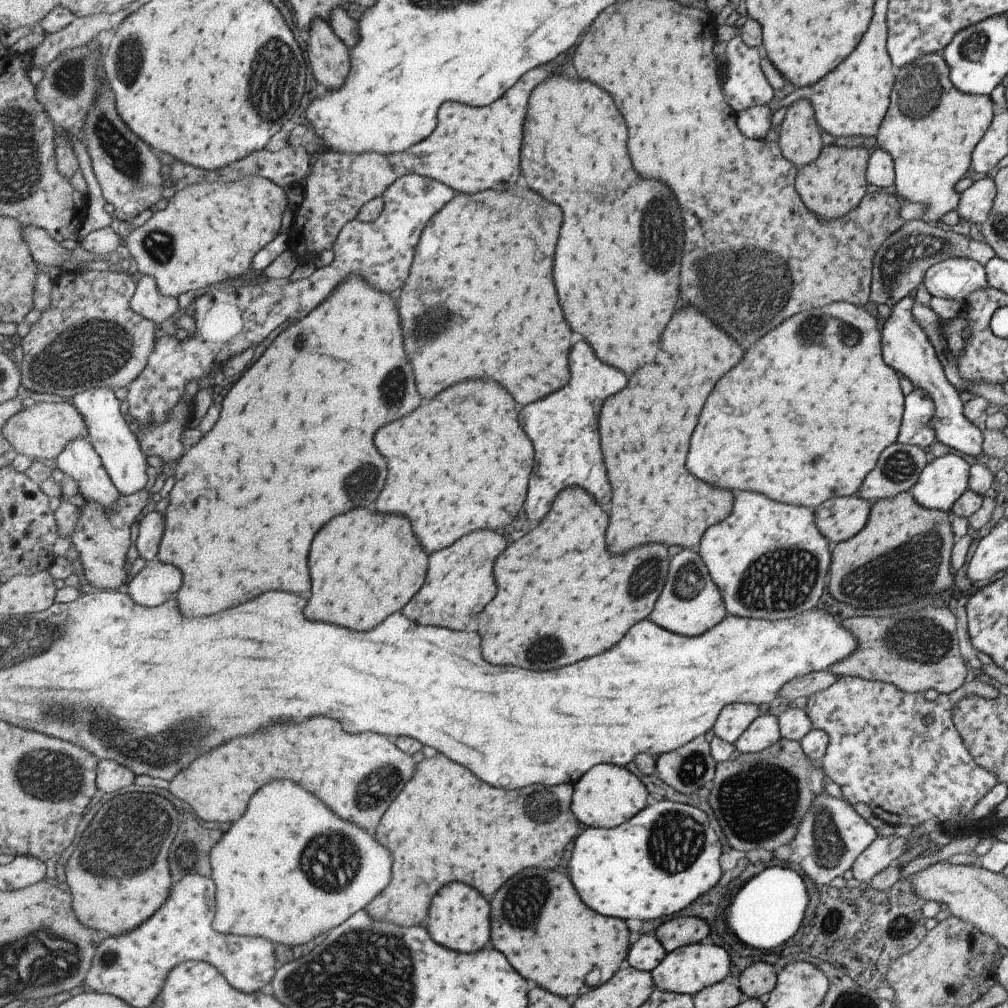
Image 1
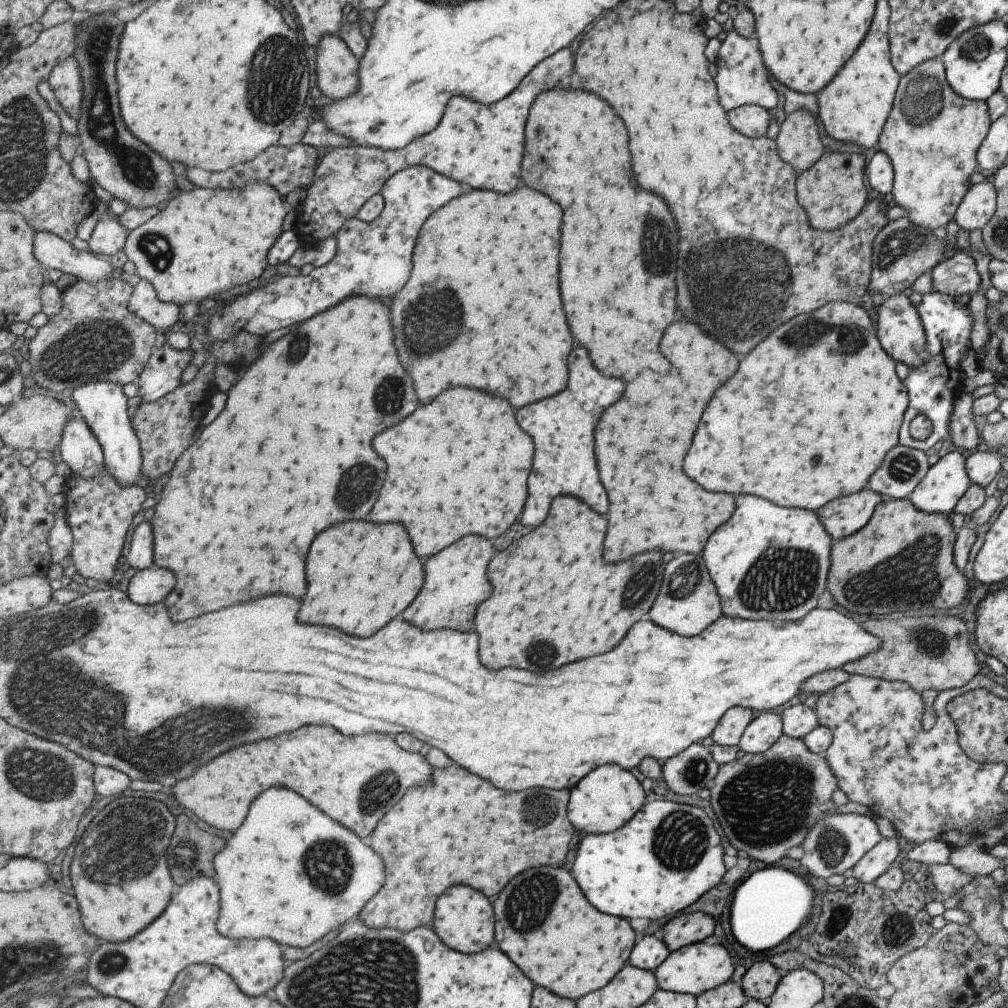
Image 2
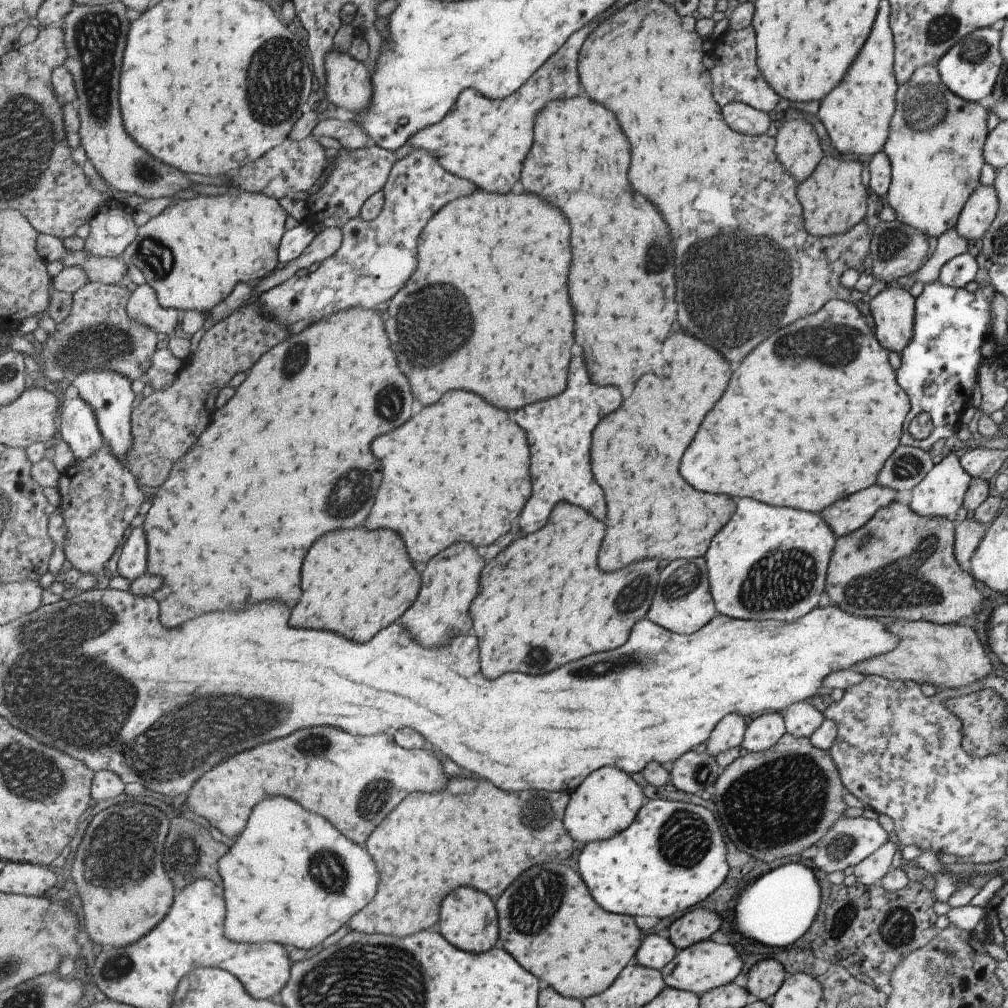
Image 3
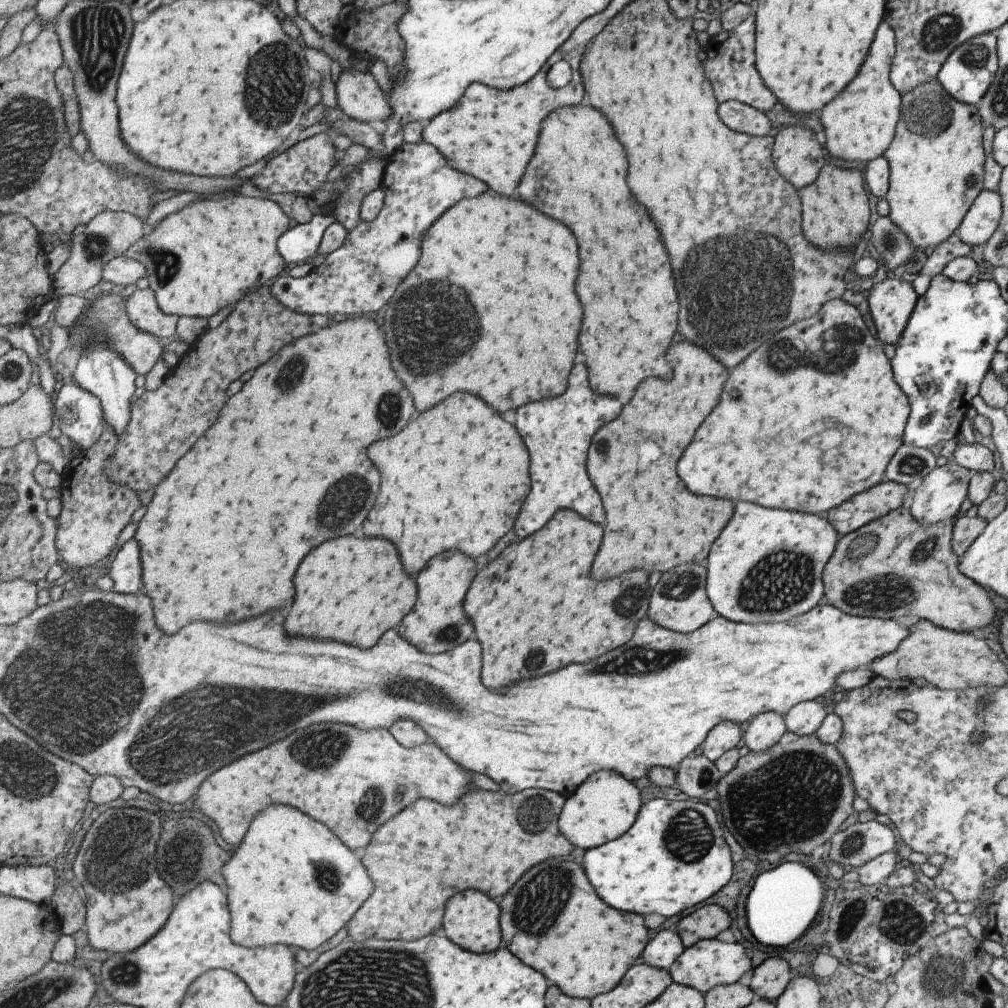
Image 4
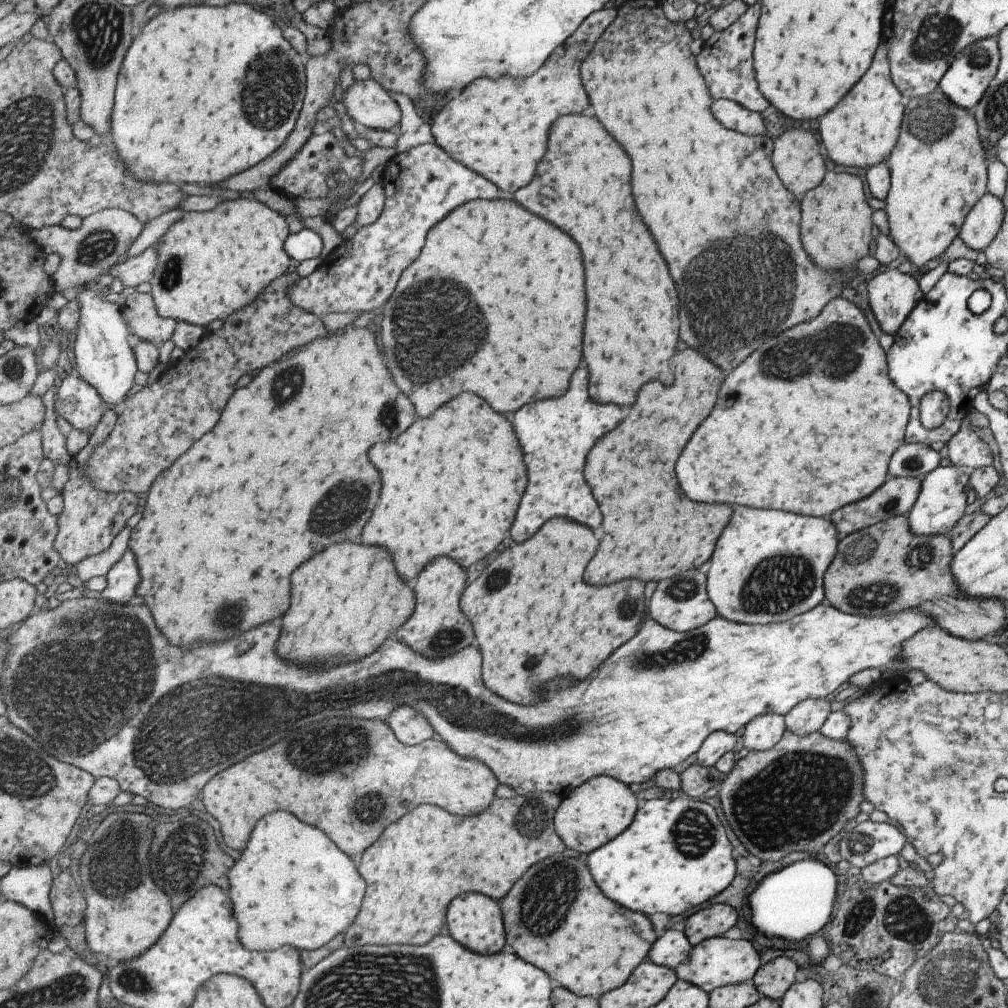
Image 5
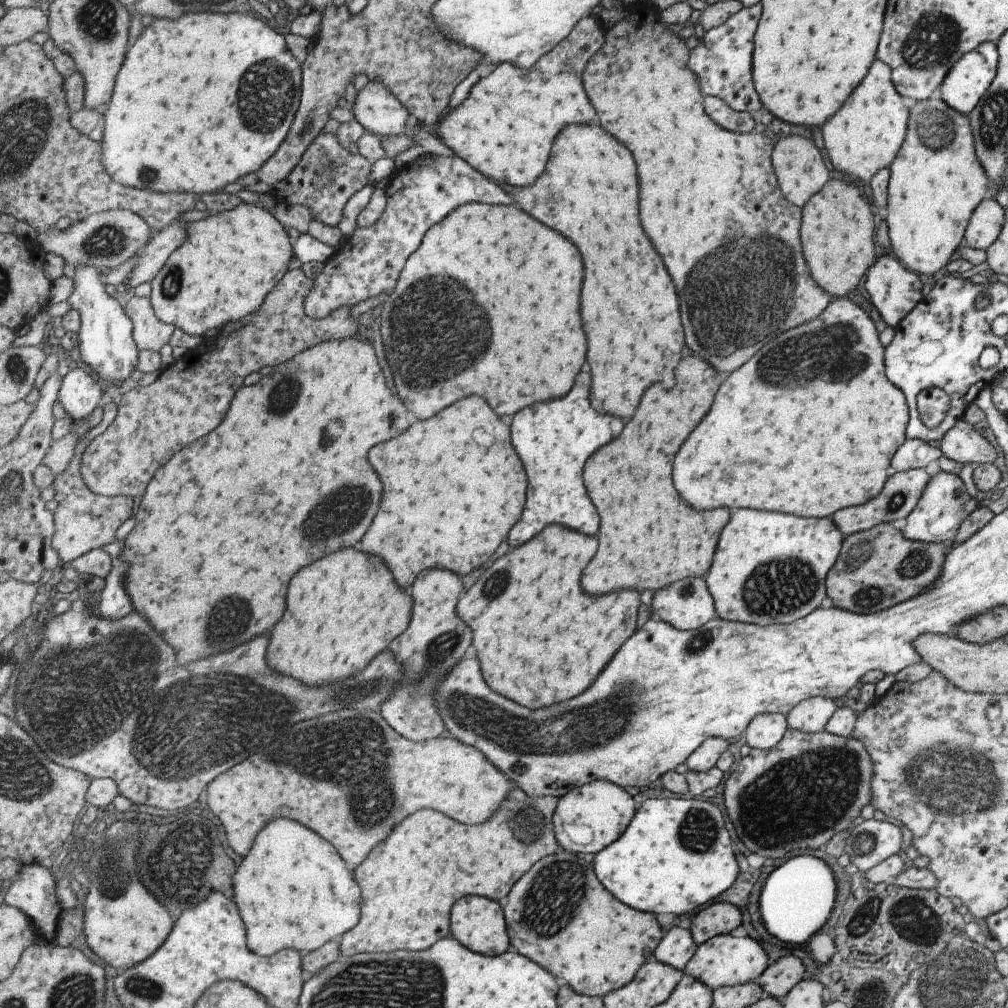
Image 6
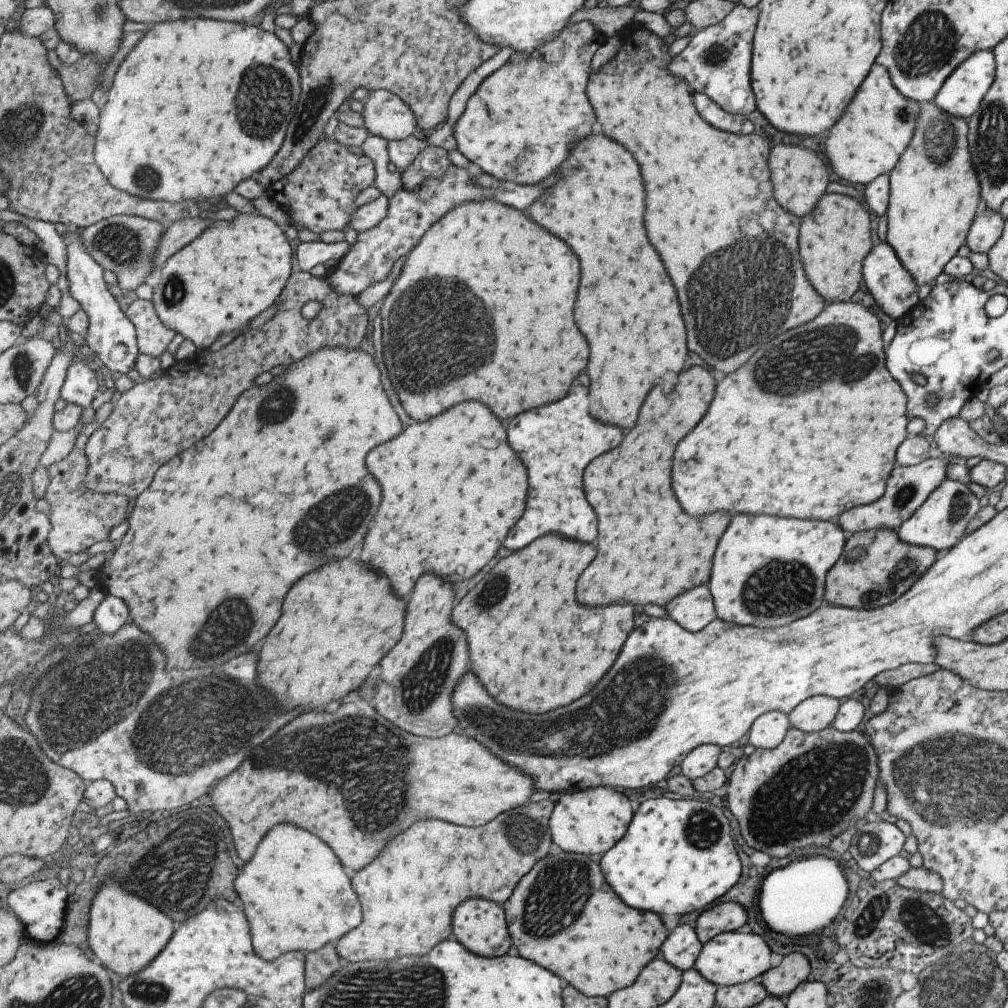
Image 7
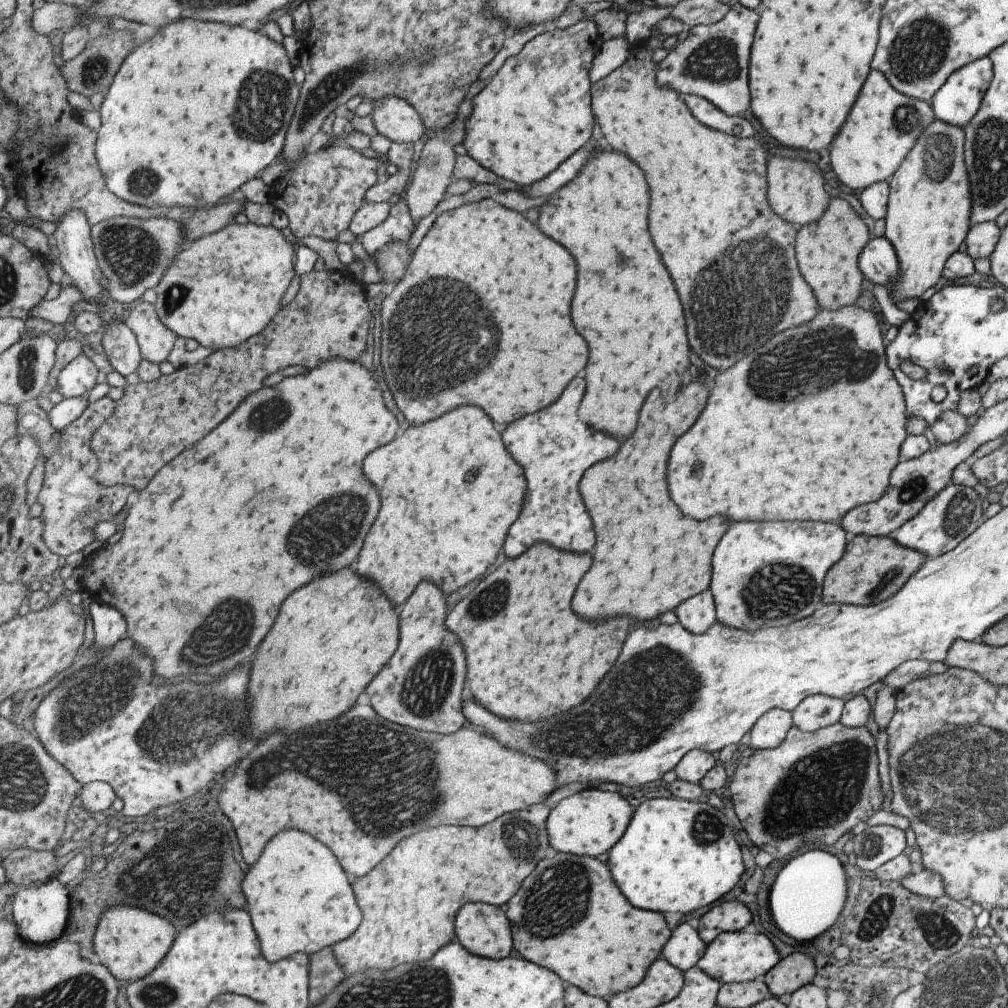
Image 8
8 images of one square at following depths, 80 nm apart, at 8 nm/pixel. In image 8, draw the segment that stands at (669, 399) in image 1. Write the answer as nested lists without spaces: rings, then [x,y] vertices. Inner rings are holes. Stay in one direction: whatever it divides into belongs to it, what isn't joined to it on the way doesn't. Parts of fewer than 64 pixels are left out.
[[[691,380],[685,384],[685,390],[681,390],[681,398],[677,398],[677,402],[665,402],[661,396],[659,396],[659,390],[651,390],[645,399],[644,405],[641,406],[641,426],[637,426],[637,434],[633,434],[633,438],[629,438],[625,442],[625,446],[621,446],[619,454],[615,454],[615,458],[609,458],[597,466],[593,466],[593,470],[589,470],[589,474],[585,474],[583,482],[581,482],[581,492],[583,492],[583,498],[585,498],[585,504],[589,506],[589,512],[593,514],[593,520],[595,520],[595,526],[597,526],[597,552],[595,552],[595,562],[593,564],[593,570],[589,574],[585,574],[585,582],[581,582],[581,586],[577,588],[577,598],[573,600],[573,610],[581,616],[587,616],[587,618],[609,618],[611,614],[629,614],[637,620],[651,620],[655,618],[659,612],[665,612],[665,610],[673,610],[673,606],[677,606],[681,600],[689,598],[689,596],[695,596],[702,590],[708,588],[710,583],[710,566],[711,564],[711,554],[713,554],[713,548],[715,544],[719,542],[719,538],[723,536],[723,532],[727,530],[729,522],[725,516],[713,516],[713,518],[707,518],[703,522],[695,522],[691,518],[685,518],[677,506],[671,502],[669,494],[667,494],[667,484],[665,484],[665,464],[667,464],[667,454],[673,446],[673,442],[685,432],[689,430],[691,422],[697,420],[699,412],[703,410],[705,406],[705,398],[707,398],[707,388],[701,384],[701,380]],[[623,508],[625,512],[629,510],[629,518],[623,518]],[[619,526],[621,528],[615,528]],[[581,598],[581,602],[579,602]]]

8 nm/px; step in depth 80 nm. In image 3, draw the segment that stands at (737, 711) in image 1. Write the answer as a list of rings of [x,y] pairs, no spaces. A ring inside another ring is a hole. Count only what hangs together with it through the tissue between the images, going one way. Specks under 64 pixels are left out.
[[[739,714],[723,716],[709,733],[706,750],[712,757],[724,750],[739,747],[744,735],[745,720]]]

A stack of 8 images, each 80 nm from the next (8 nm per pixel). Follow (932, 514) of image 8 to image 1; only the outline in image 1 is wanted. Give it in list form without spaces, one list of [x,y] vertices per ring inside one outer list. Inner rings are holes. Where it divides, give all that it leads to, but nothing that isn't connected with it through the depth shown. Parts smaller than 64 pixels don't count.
[[[957,454],[935,457],[925,463],[917,482],[910,488],[913,500],[922,507],[949,512],[951,505],[968,488],[970,466]]]

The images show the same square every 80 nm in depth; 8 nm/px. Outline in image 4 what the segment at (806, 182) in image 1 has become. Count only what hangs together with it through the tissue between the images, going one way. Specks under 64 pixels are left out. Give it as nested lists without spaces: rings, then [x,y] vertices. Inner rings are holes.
[[[824,161],[815,180],[797,190],[800,200],[800,226],[810,245],[818,249],[850,249],[860,240],[869,218],[869,202],[862,173],[856,168],[841,168]]]

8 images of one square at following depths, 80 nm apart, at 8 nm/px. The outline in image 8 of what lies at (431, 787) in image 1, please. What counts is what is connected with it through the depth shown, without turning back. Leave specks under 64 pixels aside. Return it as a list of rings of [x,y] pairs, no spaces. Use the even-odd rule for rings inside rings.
[[[537,803],[521,814],[505,814],[497,822],[483,828],[465,826],[437,826],[433,830],[421,830],[393,850],[381,866],[369,874],[369,878],[357,878],[353,888],[357,890],[357,900],[365,910],[365,922],[353,938],[347,938],[337,946],[337,960],[351,972],[367,968],[391,970],[407,962],[425,962],[455,938],[455,916],[459,908],[467,902],[489,902],[495,906],[507,904],[519,890],[523,880],[544,860],[552,846],[548,833],[548,818],[553,807]]]

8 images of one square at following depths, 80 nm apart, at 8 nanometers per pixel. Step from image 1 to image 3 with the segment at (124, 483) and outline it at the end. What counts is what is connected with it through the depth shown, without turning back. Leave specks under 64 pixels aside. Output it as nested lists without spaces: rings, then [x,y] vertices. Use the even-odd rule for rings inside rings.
[[[107,369],[85,371],[80,373],[74,382],[83,401],[94,410],[104,442],[111,447],[112,453],[125,466],[130,460],[130,453],[135,444],[135,437],[132,433],[132,414],[133,402],[137,400],[137,396],[135,396],[132,382],[130,378]]]

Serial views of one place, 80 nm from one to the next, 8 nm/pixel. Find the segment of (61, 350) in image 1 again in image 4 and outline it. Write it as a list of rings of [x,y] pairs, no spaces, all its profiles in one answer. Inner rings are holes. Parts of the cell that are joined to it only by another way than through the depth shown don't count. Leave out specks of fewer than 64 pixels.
[[[115,284],[108,292],[101,292],[101,295],[92,299],[90,307],[82,316],[82,323],[76,324],[72,330],[67,330],[69,332],[69,344],[67,346],[71,347],[71,345],[74,345],[79,350],[81,358],[81,353],[84,352],[84,347],[88,344],[88,341],[93,341],[93,335],[98,334],[98,340],[108,341],[110,346],[130,363],[137,374],[149,374],[151,368],[161,358],[163,348],[161,348],[159,337],[156,337],[150,332],[138,329],[131,322],[125,302],[126,298],[131,296],[136,289],[135,284],[129,284],[129,286]]]

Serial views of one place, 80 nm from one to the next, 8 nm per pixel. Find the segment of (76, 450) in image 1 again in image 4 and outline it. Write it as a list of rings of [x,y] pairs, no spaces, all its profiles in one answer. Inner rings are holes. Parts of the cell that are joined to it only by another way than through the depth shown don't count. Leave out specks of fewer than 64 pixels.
[[[75,381],[61,384],[55,394],[58,431],[79,446],[80,451],[90,449],[101,438],[106,427],[106,418],[102,404],[94,394],[81,388]]]

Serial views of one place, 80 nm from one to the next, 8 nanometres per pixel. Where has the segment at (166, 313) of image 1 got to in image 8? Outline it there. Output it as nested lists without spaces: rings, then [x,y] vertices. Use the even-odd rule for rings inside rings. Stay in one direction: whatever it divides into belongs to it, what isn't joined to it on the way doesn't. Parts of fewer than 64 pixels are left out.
[[[142,301],[127,311],[124,319],[138,336],[143,359],[157,364],[168,360],[177,335],[159,318],[155,304]]]

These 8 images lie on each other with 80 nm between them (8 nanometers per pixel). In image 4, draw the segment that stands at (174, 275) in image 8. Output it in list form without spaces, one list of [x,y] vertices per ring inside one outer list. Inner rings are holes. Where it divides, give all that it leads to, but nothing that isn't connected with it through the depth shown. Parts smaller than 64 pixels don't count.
[[[241,194],[205,198],[163,217],[124,255],[143,263],[148,272],[149,286],[156,292],[156,299],[163,312],[178,317],[187,315],[208,319],[225,306],[235,306],[249,292],[283,274],[286,260],[280,253],[279,240],[288,232],[289,226],[287,214],[276,200]]]

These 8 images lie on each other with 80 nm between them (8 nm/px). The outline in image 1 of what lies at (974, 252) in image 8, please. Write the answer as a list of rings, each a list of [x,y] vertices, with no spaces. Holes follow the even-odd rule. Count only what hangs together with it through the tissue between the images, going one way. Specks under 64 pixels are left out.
[[[991,174],[975,180],[959,195],[955,210],[959,218],[969,223],[982,223],[989,212],[994,199],[996,188]]]

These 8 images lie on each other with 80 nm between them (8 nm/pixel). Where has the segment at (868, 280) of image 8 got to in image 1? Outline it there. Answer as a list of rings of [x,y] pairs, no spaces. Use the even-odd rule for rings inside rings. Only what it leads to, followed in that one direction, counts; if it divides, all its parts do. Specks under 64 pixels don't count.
[[[909,295],[901,297],[891,308],[891,314],[884,320],[883,329],[880,331],[880,351],[883,362],[897,374],[905,376],[915,389],[925,393],[933,403],[932,417],[928,425],[933,429],[934,438],[941,444],[957,450],[959,454],[979,456],[982,452],[982,428],[979,423],[969,422],[962,413],[963,403],[957,392],[945,379],[943,371],[931,344],[925,334],[911,320],[910,310],[914,299]]]

